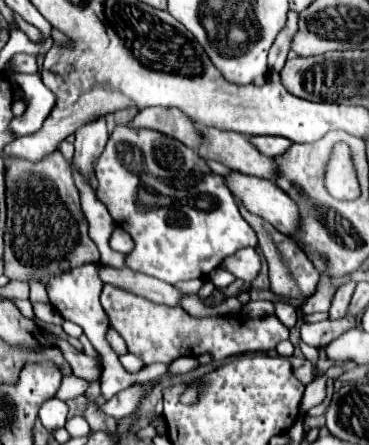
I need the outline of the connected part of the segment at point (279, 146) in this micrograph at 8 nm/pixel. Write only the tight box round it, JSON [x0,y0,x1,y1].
[248,135,292,157]

